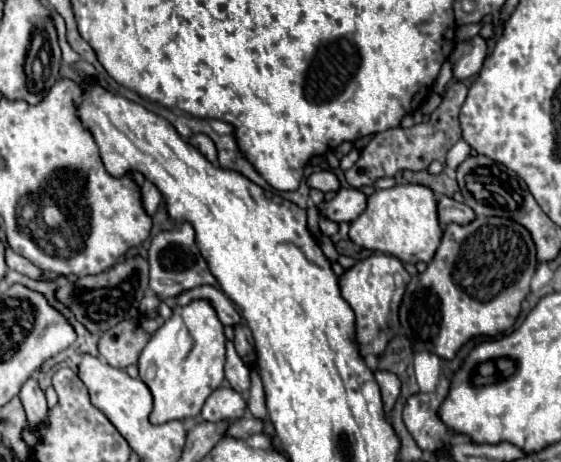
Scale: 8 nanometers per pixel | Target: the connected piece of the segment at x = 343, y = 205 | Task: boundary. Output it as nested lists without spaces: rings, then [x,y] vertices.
[[[340,188],[330,202],[320,202],[318,212],[322,218],[332,222],[352,222],[366,208],[366,196],[354,188]]]

